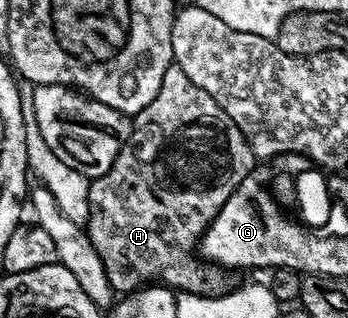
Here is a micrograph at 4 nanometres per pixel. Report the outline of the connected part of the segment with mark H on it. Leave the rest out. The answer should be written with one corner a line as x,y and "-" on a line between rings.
178,66
165,70
157,98
134,117
131,136
123,143
113,166
109,166
104,176
91,180
91,213
85,231
105,266
112,289
119,294
130,294
158,282
180,293
222,293
224,269
210,262
200,262
193,255
193,249
233,190
241,186
246,176
252,175
254,164
257,164
257,157
245,134
241,134
233,118
221,110
219,103
193,83
185,70

